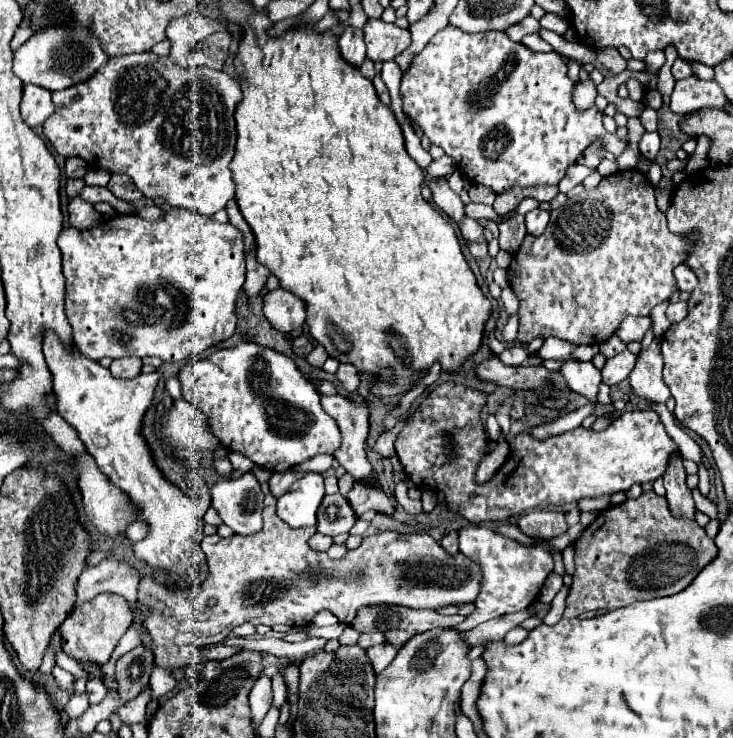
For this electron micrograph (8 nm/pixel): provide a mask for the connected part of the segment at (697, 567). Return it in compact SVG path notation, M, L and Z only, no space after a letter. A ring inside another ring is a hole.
M645 492L635 500L625 500L619 506L603 510L597 520L585 528L581 538L575 542L575 576L573 584L569 588L567 596L567 608L563 612L563 618L577 618L583 612L589 610L615 610L621 606L629 606L637 600L651 600L657 596L671 596L681 590L685 590L695 576L717 556L715 542L705 534L695 520L673 518L667 506L667 500L663 496L657 496L653 492ZM659 554L661 562L657 564L655 572L647 572L647 564L655 560L647 560Z

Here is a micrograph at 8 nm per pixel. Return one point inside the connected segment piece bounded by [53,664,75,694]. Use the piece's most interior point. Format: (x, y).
(64, 679)

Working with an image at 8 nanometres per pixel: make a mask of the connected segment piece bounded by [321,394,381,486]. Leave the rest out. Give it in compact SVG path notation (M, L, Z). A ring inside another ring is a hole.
M333 394L333 396L321 396L321 406L323 410L337 422L341 434L343 434L343 444L335 454L335 460L355 478L355 482L359 484L367 484L367 486L381 486L379 476L373 472L373 466L369 464L367 456L365 456L365 442L367 442L367 432L369 432L369 408L365 404L355 404L353 400Z

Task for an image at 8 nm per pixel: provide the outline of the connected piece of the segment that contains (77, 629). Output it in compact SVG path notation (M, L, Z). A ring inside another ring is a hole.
M99 594L97 598L77 606L77 610L73 610L67 616L67 620L59 626L61 648L65 654L73 656L75 660L97 662L99 666L103 666L105 662L109 662L111 652L115 650L119 638L125 634L131 622L133 622L133 612L125 598L115 594Z

